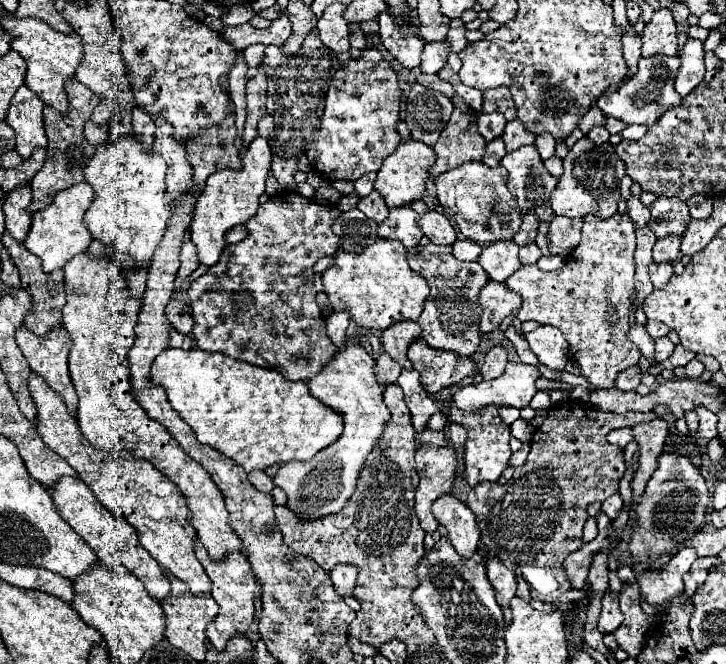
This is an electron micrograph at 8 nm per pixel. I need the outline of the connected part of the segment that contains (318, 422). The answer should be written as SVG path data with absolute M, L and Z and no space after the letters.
M167 348L151 364L151 380L165 388L169 404L179 416L195 430L201 444L209 444L233 458L237 464L251 470L265 470L277 462L289 460L311 460L321 448L333 444L343 432L343 420L339 412L321 404L309 394L305 382L285 380L273 368L259 368L223 356L221 352L205 352L201 348L179 350Z

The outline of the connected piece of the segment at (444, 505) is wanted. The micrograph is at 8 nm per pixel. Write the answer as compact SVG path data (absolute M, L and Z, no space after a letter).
M445 494L433 502L433 516L447 528L453 548L465 558L473 556L479 542L479 524L471 508L453 494Z

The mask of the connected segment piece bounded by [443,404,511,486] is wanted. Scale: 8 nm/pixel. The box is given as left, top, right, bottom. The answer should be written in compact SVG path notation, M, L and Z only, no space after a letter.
M449 404L443 410L449 422L459 422L467 430L463 460L465 460L465 480L469 486L475 486L479 482L497 482L497 478L509 464L511 428L507 424L503 424L497 410L499 410L497 406L489 406L489 408L483 408L477 412L465 412L465 410L459 410L455 404Z

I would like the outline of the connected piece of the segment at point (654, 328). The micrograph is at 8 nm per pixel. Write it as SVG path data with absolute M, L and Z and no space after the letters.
M647 320L645 328L647 328L647 332L651 334L651 338L659 338L659 336L667 336L667 332L669 332L669 328L667 328L665 324L661 324L661 322L655 322L655 320Z

